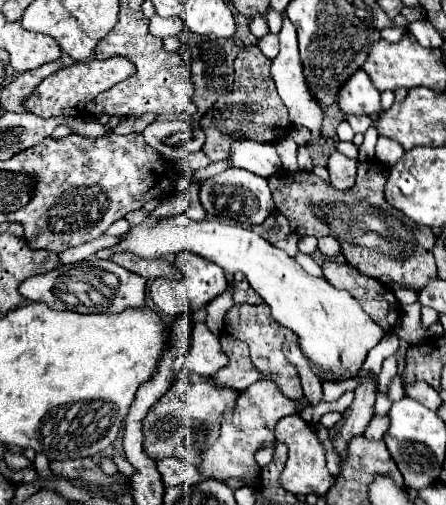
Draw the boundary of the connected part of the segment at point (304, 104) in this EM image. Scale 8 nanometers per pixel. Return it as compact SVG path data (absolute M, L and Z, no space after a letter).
M283 18L283 28L279 32L279 40L281 40L281 50L279 50L279 56L271 64L271 76L275 80L277 92L279 92L281 100L285 102L285 106L289 110L291 122L295 126L305 126L305 128L309 128L311 132L317 134L321 130L323 112L321 112L319 104L315 102L315 98L311 96L311 92L305 84L303 68L301 68L301 60L299 60L299 50L297 50L297 32L295 32L295 26L289 22L289 18Z

